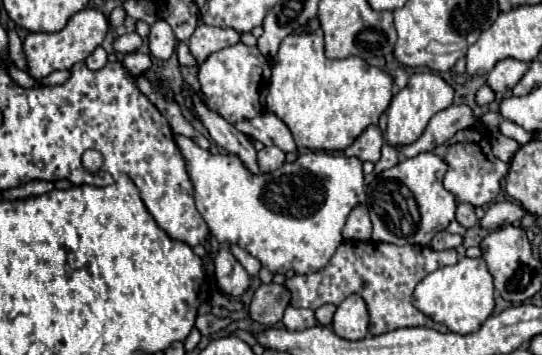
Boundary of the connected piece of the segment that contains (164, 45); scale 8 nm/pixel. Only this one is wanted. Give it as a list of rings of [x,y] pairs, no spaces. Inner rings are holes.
[[[156,20],[150,28],[148,38],[150,38],[150,54],[160,60],[168,60],[178,46],[178,40],[166,20]]]

